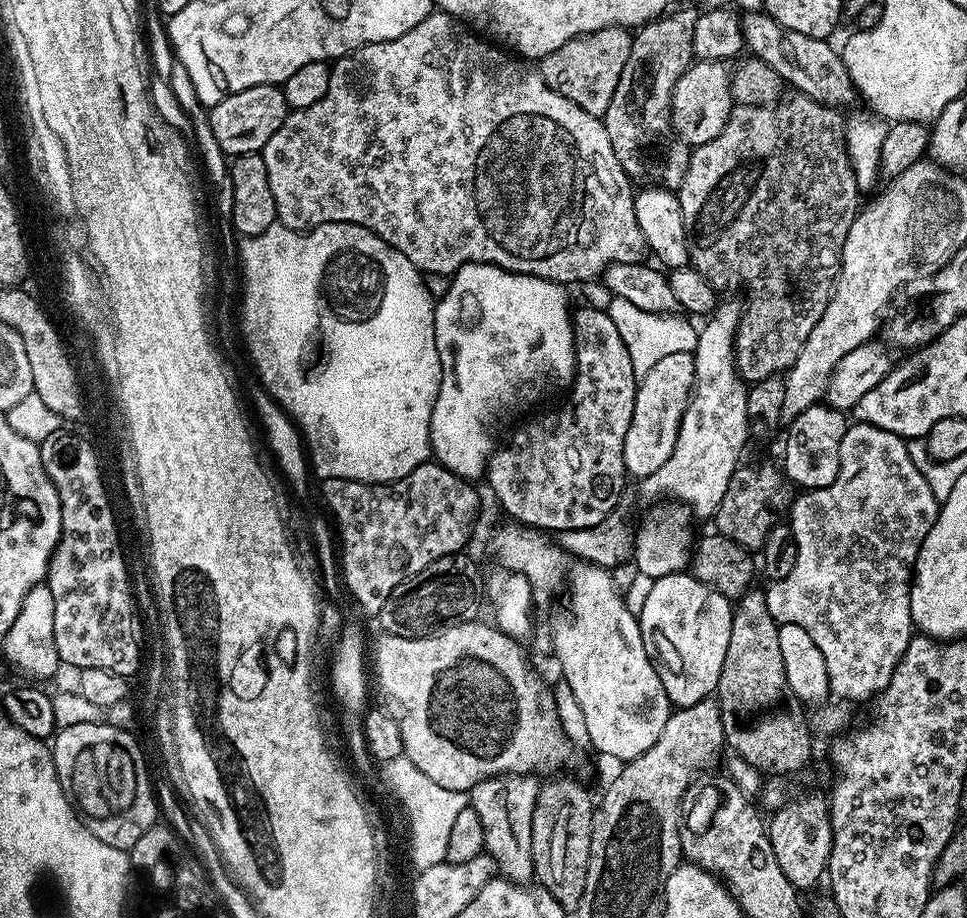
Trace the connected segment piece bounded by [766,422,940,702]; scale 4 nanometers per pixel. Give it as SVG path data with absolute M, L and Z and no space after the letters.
M856 422L846 430L846 434L842 438L838 478L834 478L834 482L830 482L830 486L825 488L801 491L790 505L790 513L792 512L790 523L794 542L798 546L798 562L794 562L794 570L790 570L790 574L786 574L786 578L771 581L766 588L768 593L766 606L770 606L770 614L776 619L776 623L779 625L800 624L802 630L806 630L806 634L810 634L810 638L814 638L814 646L818 646L818 650L822 650L822 658L826 658L831 695L844 702L864 700L867 696L872 698L883 692L885 686L890 682L906 646L914 635L914 625L910 614L912 574L916 566L918 550L922 546L926 534L930 534L930 526L934 526L936 516L940 512L940 504L938 496L936 500L936 492L932 489L931 482L920 473L919 466L912 461L912 456L904 444L907 443L901 437L873 424Z

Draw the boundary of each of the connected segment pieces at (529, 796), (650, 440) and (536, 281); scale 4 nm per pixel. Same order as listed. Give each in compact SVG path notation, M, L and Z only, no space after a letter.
M513 774L486 778L472 787L470 807L478 814L478 818L482 818L482 830L486 830L484 846L501 877L517 882L533 879L532 819L540 785L541 781L535 775Z
M691 352L669 354L655 366L650 366L646 375L639 377L634 414L630 418L630 430L626 430L624 443L624 471L629 477L643 478L654 474L654 470L670 458L695 381L696 358Z
M464 264L460 269L451 275L452 285L450 290L446 290L446 294L441 300L435 301L436 313L434 314L434 330L436 331L436 345L438 346L438 358L440 359L440 389L438 390L438 398L434 402L434 410L430 414L430 452L433 457L442 465L443 468L448 468L455 476L461 476L463 480L469 482L476 482L476 479L483 477L488 471L488 457L496 451L498 447L498 439L496 435L499 434L500 428L507 426L511 420L519 421L520 415L523 412L528 412L536 403L539 402L543 396L548 396L551 392L556 392L559 388L567 389L571 385L573 376L576 375L576 347L574 346L574 330L572 329L572 318L574 315L573 309L568 309L568 292L569 289L563 284L554 282L553 280L547 280L546 278L538 278L537 276L531 276L530 274L522 274L521 272L511 272L505 268L499 268L496 264Z

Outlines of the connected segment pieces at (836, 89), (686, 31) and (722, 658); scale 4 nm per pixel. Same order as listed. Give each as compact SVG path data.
M761 10L744 12L740 16L740 25L744 35L744 47L751 55L756 56L770 70L777 72L784 79L785 85L792 84L797 93L809 96L819 104L829 104L832 108L843 109L844 104L852 104L858 100L858 93L850 74L844 65L843 55L828 45L827 39L819 40L810 34L798 34L798 30L790 30Z
M677 6L656 20L649 20L633 35L626 70L622 70L618 90L614 90L614 98L610 98L610 106L602 117L610 146L614 146L614 154L629 181L641 180L639 183L644 186L676 190L686 178L692 153L676 135L670 113L674 86L694 63L692 43L699 17L697 9Z
M684 570L653 579L648 586L644 605L638 608L642 642L652 657L658 678L662 678L669 705L689 708L700 700L709 699L716 691L716 683L722 674L722 662L726 662L726 645L730 643L733 601Z

